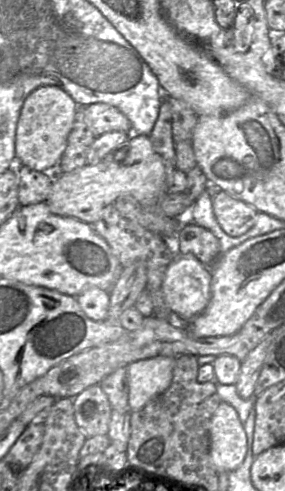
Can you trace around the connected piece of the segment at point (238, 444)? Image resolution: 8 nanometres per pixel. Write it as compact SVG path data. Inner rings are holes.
M222 401L213 413L209 422L209 437L210 458L217 470L217 475L222 471L233 471L243 463L247 454L247 436L237 411L230 404Z

